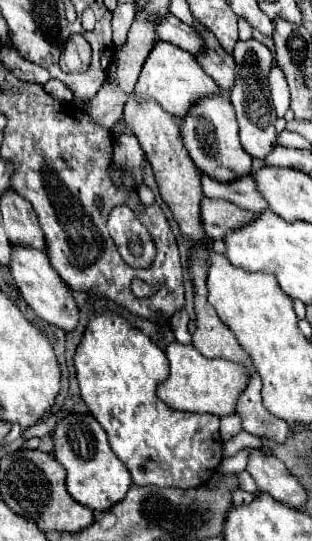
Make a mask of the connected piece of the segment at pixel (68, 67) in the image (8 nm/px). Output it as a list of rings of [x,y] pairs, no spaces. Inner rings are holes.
[[[71,35],[61,55],[61,69],[65,73],[81,73],[89,69],[89,63],[91,63],[89,43],[85,43],[81,35]]]

